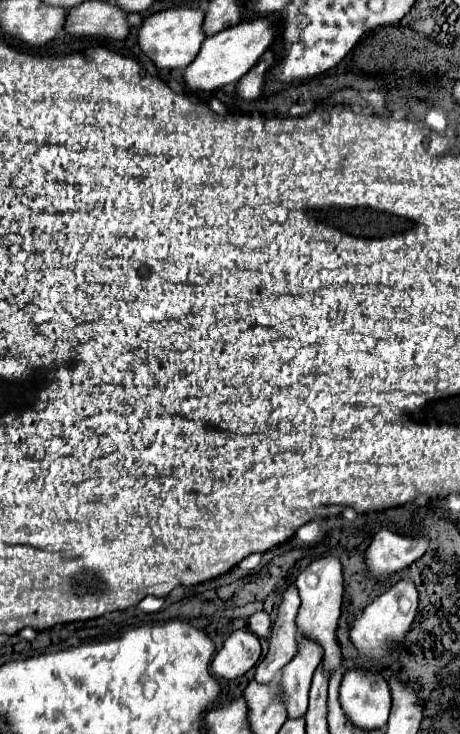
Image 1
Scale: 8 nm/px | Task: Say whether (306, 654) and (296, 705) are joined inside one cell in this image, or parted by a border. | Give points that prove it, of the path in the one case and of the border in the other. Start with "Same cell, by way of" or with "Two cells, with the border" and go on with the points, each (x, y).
Same cell, by way of (299, 696), (291, 702)

